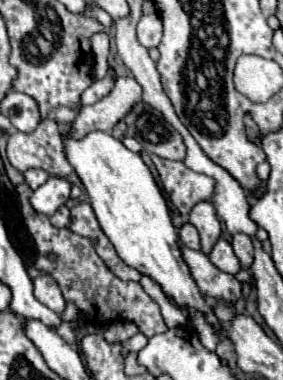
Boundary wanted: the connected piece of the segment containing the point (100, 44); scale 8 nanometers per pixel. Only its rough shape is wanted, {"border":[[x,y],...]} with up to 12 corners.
{"border":[[108,36],[92,38],[94,78],[108,72]]}

